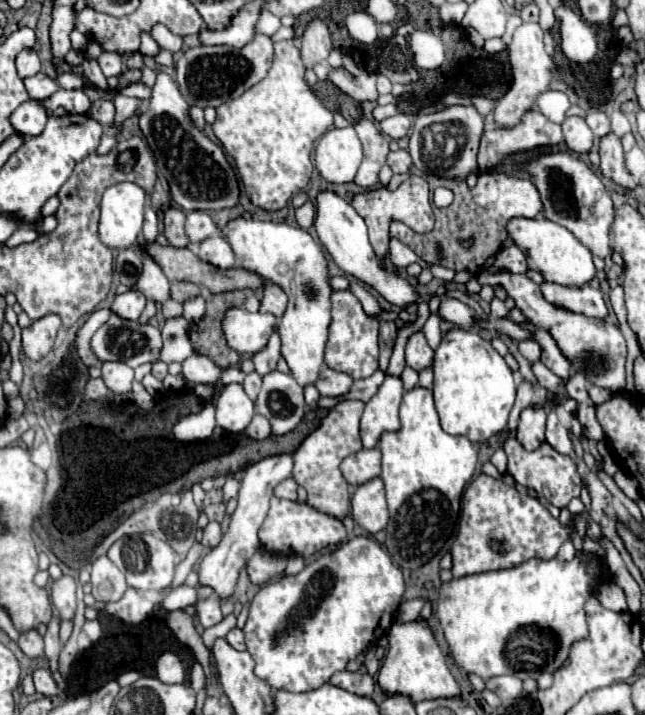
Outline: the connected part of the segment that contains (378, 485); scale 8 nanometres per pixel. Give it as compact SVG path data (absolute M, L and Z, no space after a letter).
M379 477L359 485L351 499L353 507L353 519L359 527L363 527L369 533L377 533L385 529L389 513L385 503L385 485Z

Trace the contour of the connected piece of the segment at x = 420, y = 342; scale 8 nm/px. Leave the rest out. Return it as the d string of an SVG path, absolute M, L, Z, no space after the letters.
M415 331L407 339L405 355L407 355L407 365L413 367L415 371L421 371L421 369L431 365L431 361L433 361L433 349L427 345L427 341L425 341L421 331Z

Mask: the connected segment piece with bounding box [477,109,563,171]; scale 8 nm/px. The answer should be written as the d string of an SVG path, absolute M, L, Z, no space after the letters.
M531 109L531 111L527 111L527 115L523 115L523 119L515 127L493 127L493 129L487 129L483 133L483 137L481 137L477 163L479 163L481 171L495 171L499 167L499 161L505 155L509 155L509 153L527 151L527 149L541 147L541 145L557 145L559 141L563 141L561 125L549 121L541 111Z

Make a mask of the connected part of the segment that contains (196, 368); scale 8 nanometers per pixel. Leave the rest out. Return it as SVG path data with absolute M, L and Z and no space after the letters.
M193 353L183 363L183 375L189 383L215 383L219 379L221 369L213 365L205 355Z

